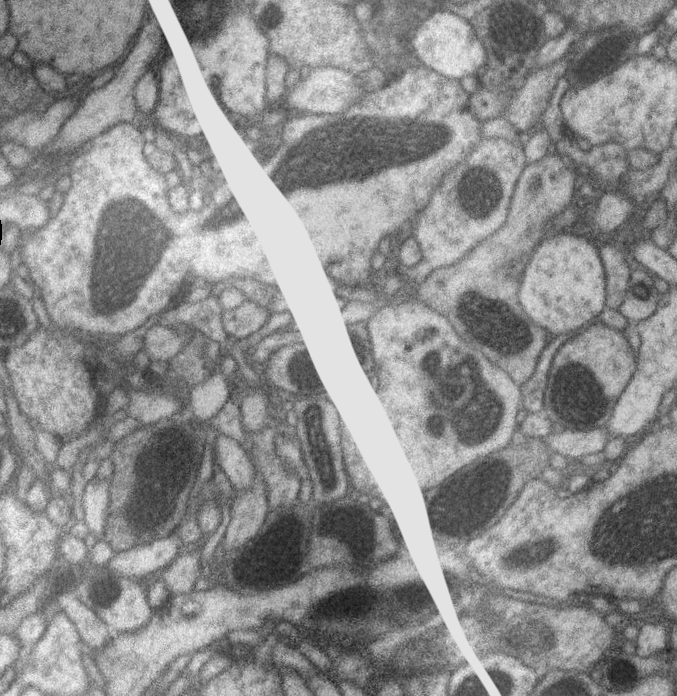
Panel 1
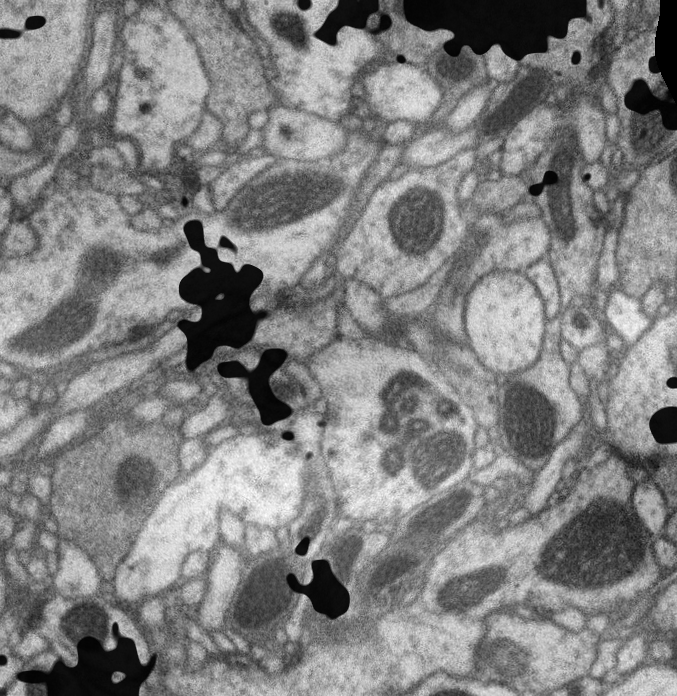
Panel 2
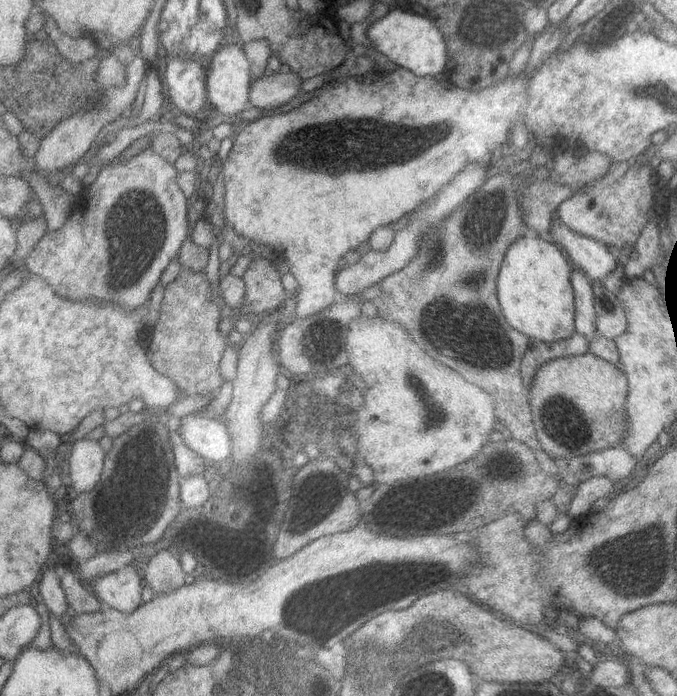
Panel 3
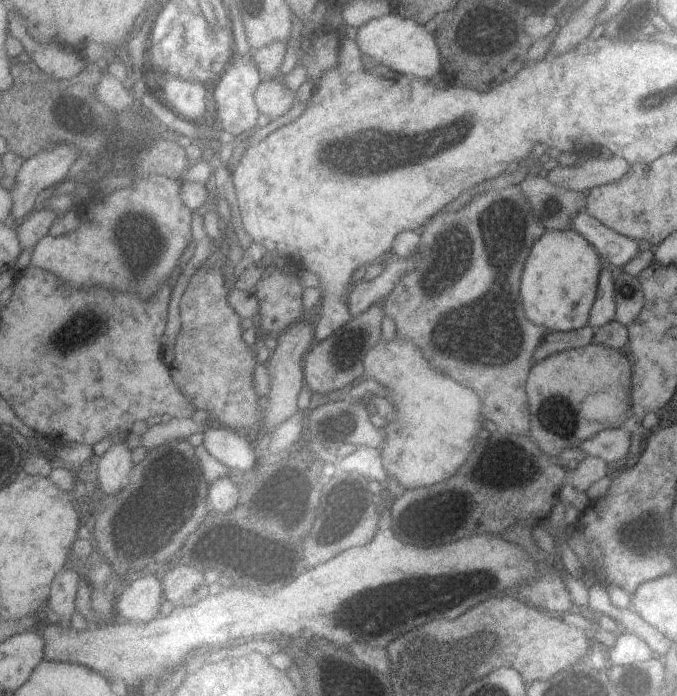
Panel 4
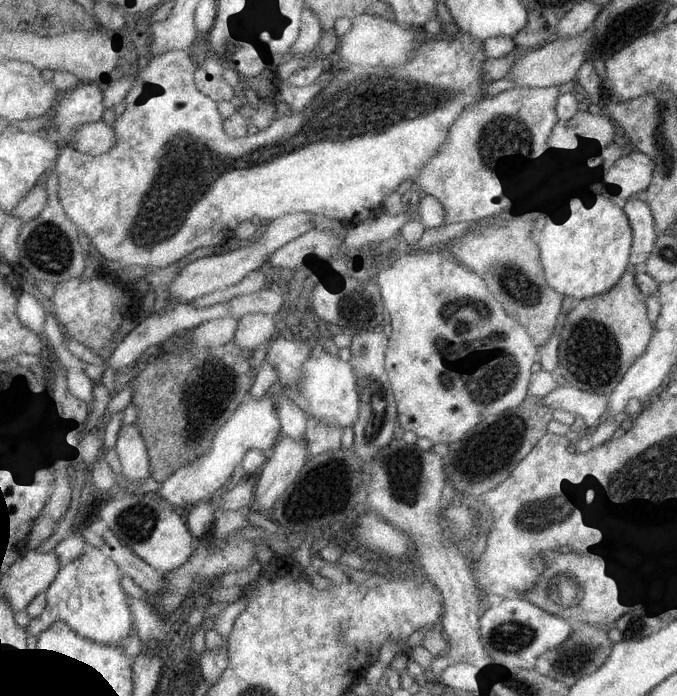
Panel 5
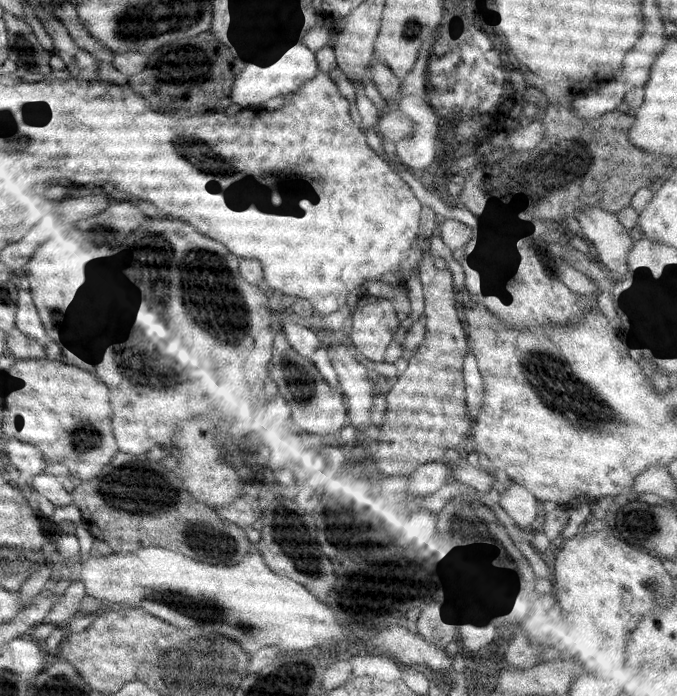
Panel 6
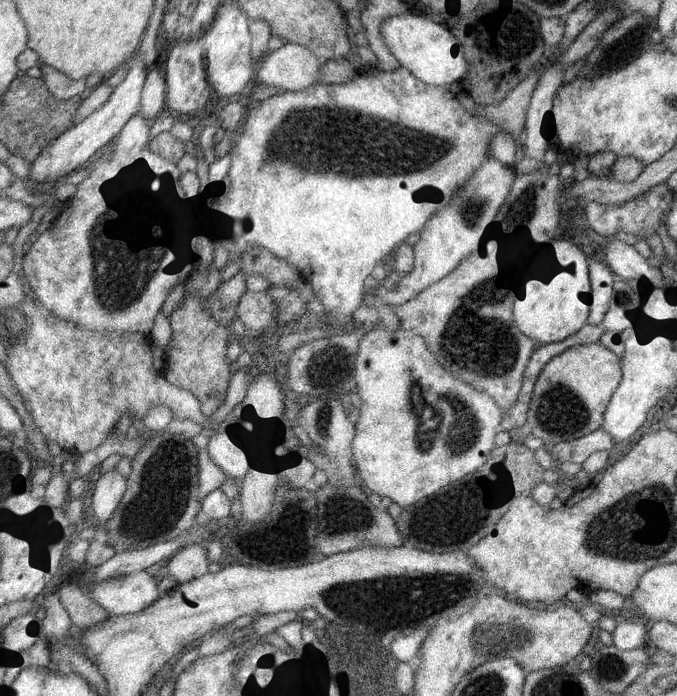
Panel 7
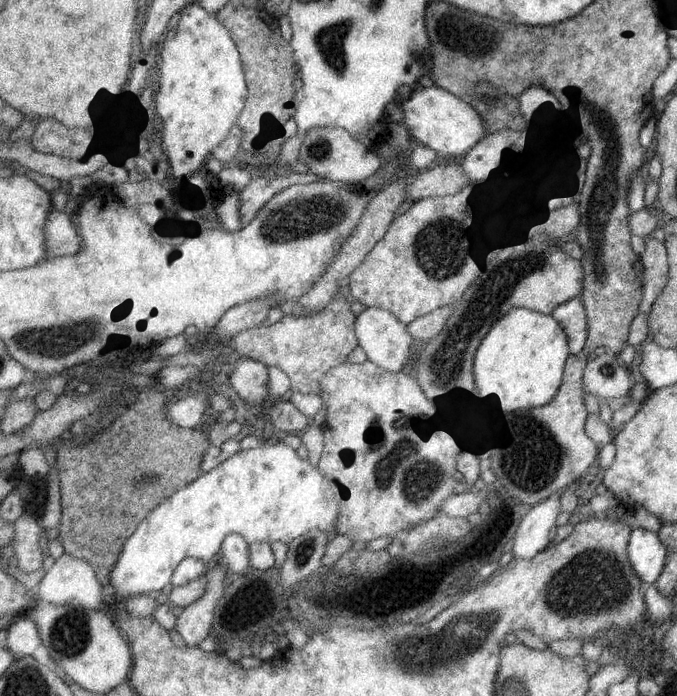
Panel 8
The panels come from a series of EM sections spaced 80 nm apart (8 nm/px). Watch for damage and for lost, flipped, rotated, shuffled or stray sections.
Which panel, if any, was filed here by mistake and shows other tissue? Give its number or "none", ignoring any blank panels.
none

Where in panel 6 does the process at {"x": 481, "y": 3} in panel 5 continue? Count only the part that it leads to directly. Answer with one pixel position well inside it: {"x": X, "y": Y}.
{"x": 285, "y": 66}

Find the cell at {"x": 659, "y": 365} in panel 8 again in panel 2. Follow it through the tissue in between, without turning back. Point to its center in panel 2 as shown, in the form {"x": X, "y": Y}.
{"x": 623, "y": 316}

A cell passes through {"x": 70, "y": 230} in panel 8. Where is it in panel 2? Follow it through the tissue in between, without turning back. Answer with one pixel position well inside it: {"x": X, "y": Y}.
{"x": 21, "y": 240}

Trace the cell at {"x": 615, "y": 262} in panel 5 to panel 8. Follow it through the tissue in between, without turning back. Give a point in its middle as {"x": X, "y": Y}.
{"x": 519, "y": 364}

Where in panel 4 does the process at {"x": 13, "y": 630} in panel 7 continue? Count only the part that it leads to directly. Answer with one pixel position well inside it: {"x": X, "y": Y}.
{"x": 14, "y": 661}

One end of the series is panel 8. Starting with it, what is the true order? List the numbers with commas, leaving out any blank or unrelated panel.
8, 2, 5, 1, 7, 3, 4, 6

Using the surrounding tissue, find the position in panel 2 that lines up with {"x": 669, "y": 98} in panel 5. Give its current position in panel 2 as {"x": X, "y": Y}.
{"x": 567, "y": 157}

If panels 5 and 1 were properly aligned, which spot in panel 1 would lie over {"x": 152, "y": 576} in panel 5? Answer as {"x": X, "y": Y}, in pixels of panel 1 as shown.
{"x": 116, "y": 646}

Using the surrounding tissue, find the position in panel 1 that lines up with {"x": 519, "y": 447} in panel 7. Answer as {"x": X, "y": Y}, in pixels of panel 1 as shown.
{"x": 536, "y": 432}

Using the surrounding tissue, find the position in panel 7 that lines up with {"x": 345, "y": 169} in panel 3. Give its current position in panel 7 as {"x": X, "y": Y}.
{"x": 365, "y": 171}

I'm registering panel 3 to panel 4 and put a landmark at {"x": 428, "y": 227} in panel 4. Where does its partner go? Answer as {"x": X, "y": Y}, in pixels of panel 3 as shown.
{"x": 410, "y": 224}

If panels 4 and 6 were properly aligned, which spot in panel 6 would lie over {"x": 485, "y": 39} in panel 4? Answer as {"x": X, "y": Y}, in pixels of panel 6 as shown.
{"x": 181, "y": 74}

